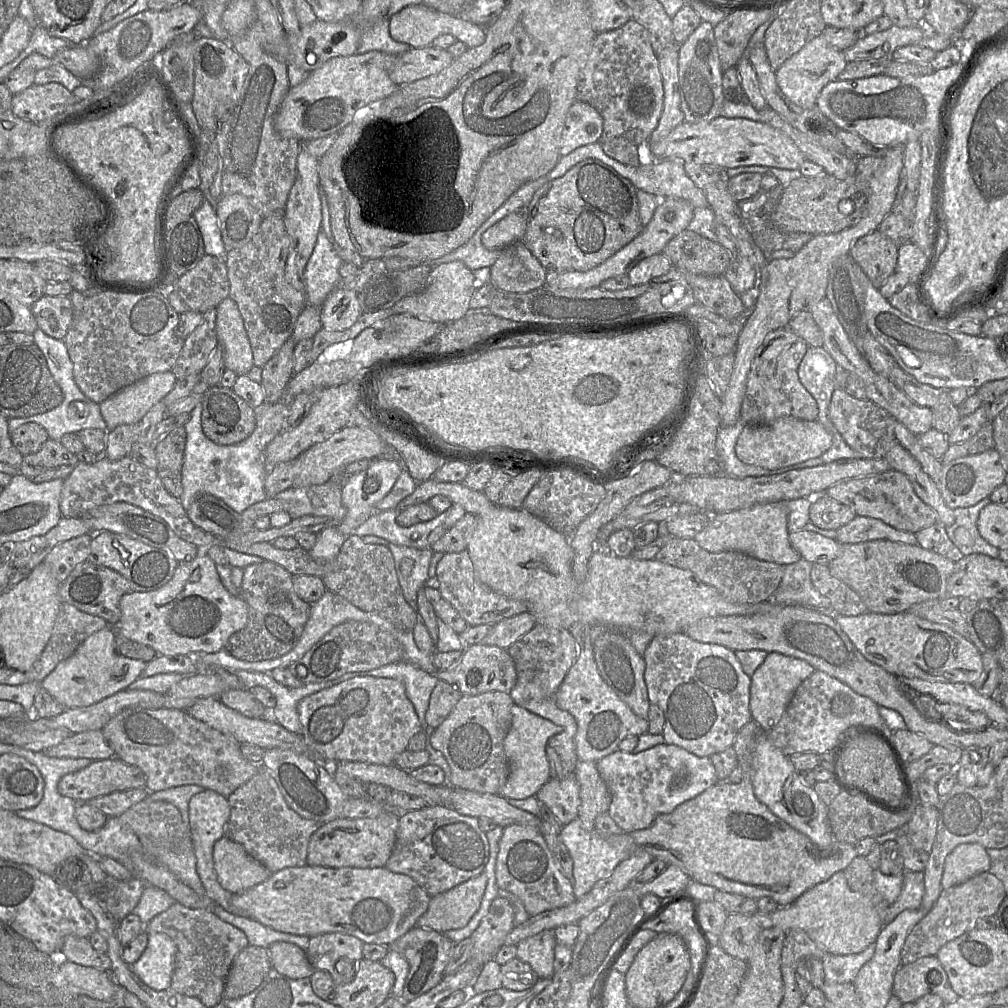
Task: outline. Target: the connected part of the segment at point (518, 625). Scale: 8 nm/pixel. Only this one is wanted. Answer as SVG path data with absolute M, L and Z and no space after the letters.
M529 611L516 614L490 625L490 630L481 643L508 649L535 624L535 618Z

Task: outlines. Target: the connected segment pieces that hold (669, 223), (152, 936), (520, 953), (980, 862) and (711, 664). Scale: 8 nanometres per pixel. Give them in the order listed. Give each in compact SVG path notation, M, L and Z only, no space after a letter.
M667 197L660 199L651 221L630 243L610 256L603 263L590 270L547 273L546 285L560 289L587 289L599 287L600 284L608 278L625 275L642 259L662 253L672 238L687 229L693 219L693 215L694 207L682 198Z
M149 933L141 957L131 965L134 974L148 987L163 991L170 989L176 956L176 945L164 933Z
M544 930L517 944L517 958L528 963L540 979L554 975L555 946L557 939L553 930Z
M960 844L946 857L941 887L948 889L980 873L989 872L990 865L991 859L981 844Z
M677 632L654 636L643 657L649 702L658 705L665 717L662 736L666 744L681 747L697 757L710 757L733 746L737 733L752 720L751 677L743 671L734 651L722 645L699 642L684 632Z

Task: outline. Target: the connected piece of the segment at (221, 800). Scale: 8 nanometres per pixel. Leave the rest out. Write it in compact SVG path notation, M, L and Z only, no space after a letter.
M204 789L195 794L189 801L189 823L196 857L196 869L206 890L206 894L214 904L220 905L229 913L238 915L238 910L231 905L231 897L233 894L225 890L219 883L213 861L214 844L226 835L226 826L229 817L230 806L228 799L213 790Z

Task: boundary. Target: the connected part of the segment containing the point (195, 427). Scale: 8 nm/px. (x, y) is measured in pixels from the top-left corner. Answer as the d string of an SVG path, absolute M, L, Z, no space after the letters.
M287 397L277 403L265 401L254 408L256 427L249 437L238 444L219 445L204 434L201 426L202 405L197 404L190 412L190 419L183 426L187 437L182 465L183 492L179 501L185 511L198 492L207 492L220 498L238 513L268 498L264 490L267 475L264 451L266 446L285 429L289 409Z

